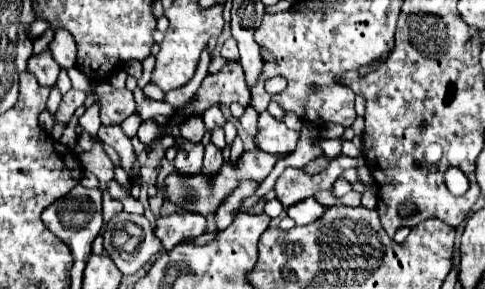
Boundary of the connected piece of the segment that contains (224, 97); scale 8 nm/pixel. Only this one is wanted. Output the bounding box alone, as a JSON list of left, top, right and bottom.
[183,61,249,115]

